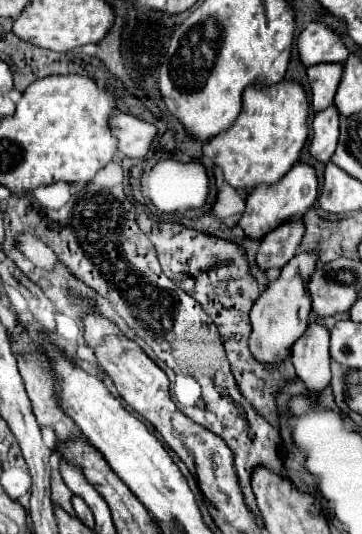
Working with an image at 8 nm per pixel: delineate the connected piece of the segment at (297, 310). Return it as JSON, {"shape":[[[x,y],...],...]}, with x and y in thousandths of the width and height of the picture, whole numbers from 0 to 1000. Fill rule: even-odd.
{"shape":[[[837,470],[820,474],[809,485],[776,500],[776,511],[760,526],[749,526],[704,564],[693,579],[693,657],[699,669],[727,676],[727,680],[765,680],[787,672],[804,657],[804,642],[820,639],[820,631],[843,620],[854,586],[859,586],[859,560],[854,560],[854,541],[848,530],[876,504],[881,489],[881,470]]]}

